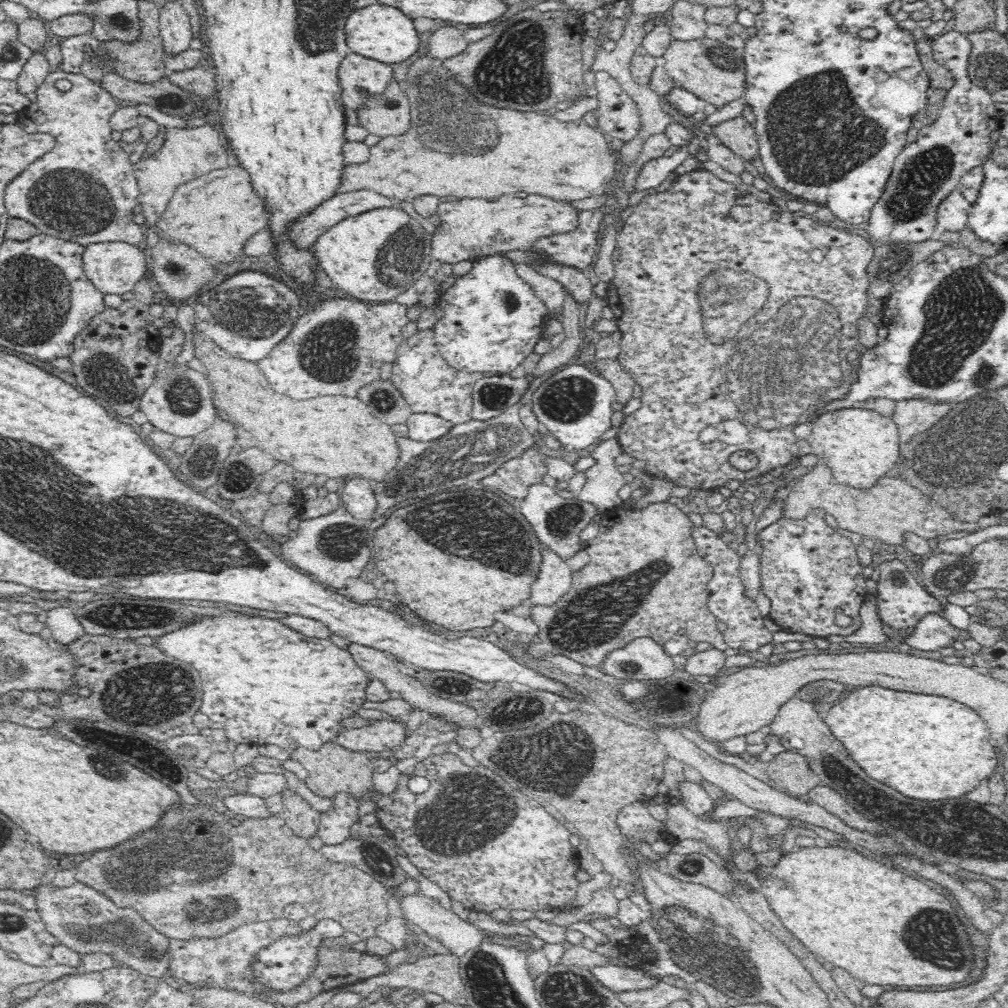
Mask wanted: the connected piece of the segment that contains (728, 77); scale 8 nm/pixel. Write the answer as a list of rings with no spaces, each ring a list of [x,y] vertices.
[[[708,38],[698,40],[672,40],[668,50],[664,52],[661,62],[663,70],[674,80],[677,86],[685,88],[688,92],[695,94],[703,102],[703,105],[710,110],[722,108],[724,104],[738,101],[743,97],[746,88],[746,75],[742,70],[730,72],[730,70],[720,70],[714,68],[712,72],[698,72],[704,70],[706,66],[710,68],[710,58],[708,50],[724,50],[724,46],[717,40]]]

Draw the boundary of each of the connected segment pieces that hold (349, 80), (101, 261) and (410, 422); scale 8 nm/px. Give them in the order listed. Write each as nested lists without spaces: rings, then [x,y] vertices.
[[[350,52],[338,68],[342,87],[342,104],[358,111],[366,104],[366,96],[382,94],[392,77],[392,66],[358,53]]]
[[[121,241],[85,246],[82,261],[87,278],[96,286],[96,289],[105,295],[121,295],[124,292],[134,290],[134,287],[143,281],[150,271],[147,250],[144,247],[126,244]]]
[[[412,413],[406,422],[408,437],[418,442],[444,437],[454,426],[450,421],[432,413]]]

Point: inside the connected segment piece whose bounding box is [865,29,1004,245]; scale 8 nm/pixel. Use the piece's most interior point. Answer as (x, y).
(928, 169)

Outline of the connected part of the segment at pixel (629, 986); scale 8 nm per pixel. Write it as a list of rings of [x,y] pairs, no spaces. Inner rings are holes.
[[[611,966],[593,967],[591,974],[614,992],[626,992],[626,990],[646,990],[654,988],[658,980],[648,974],[644,974],[639,967]]]

